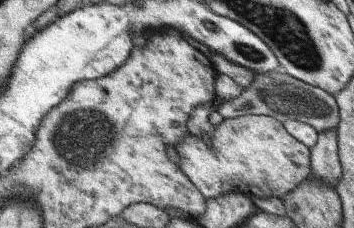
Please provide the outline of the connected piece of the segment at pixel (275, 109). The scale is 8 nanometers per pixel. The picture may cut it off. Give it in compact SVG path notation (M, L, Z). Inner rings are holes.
M283 71L273 73L256 73L254 81L246 87L236 99L221 102L215 110L223 119L245 115L265 115L282 123L283 121L299 121L309 125L316 134L336 130L338 125L338 108L333 97L320 88L302 83Z

